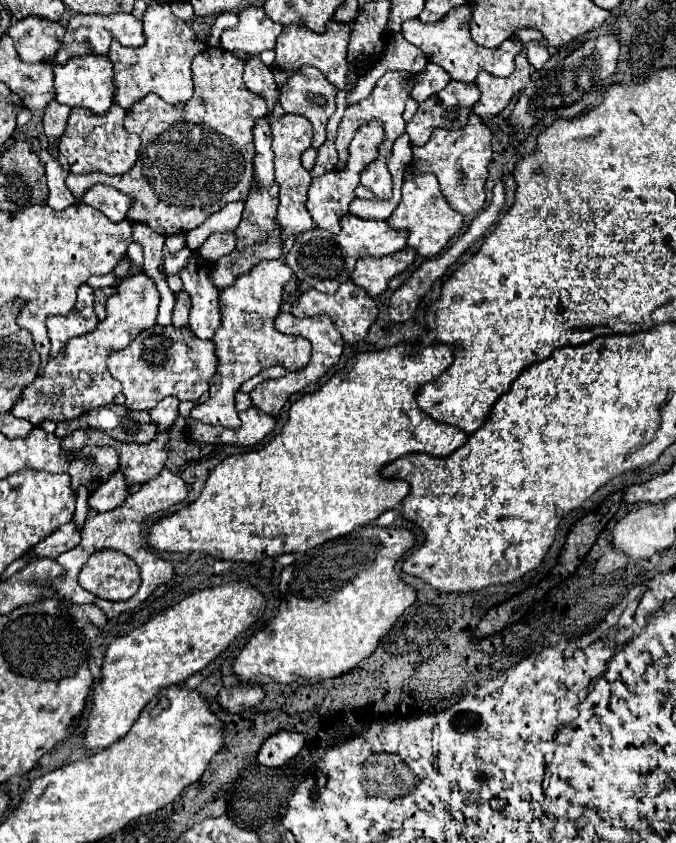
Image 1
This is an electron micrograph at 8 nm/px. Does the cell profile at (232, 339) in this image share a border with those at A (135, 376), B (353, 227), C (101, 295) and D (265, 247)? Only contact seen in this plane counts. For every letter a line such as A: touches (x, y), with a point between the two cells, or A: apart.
A: touches (216, 360)
B: touches (290, 267)
C: apart
D: touches (248, 271)

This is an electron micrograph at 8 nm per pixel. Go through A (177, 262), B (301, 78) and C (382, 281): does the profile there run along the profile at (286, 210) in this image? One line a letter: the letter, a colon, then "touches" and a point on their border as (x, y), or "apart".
A: apart
B: touches (308, 120)
C: apart

